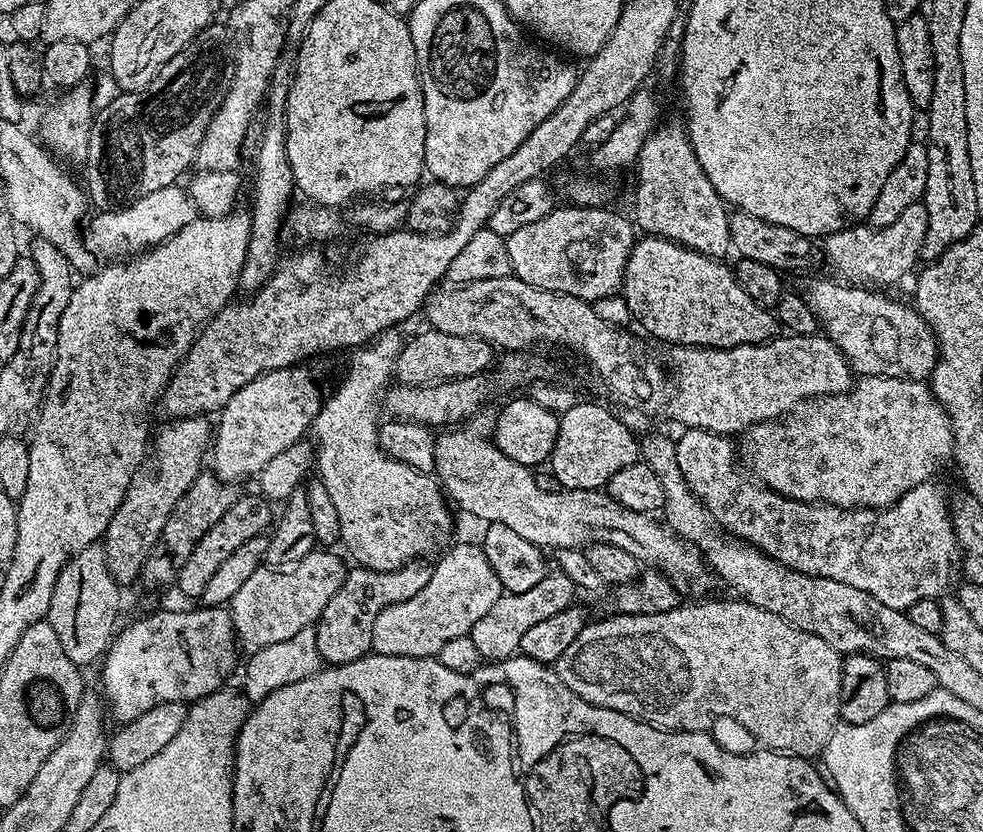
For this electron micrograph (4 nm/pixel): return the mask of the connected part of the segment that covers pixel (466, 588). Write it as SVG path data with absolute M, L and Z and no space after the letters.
M479 543L454 544L440 561L435 561L430 582L426 582L426 586L422 586L414 598L386 606L386 610L378 614L372 639L372 652L375 655L439 657L442 646L446 646L450 638L469 635L474 622L483 618L486 610L498 602L502 595L498 574L494 574L490 562L486 562L483 547Z

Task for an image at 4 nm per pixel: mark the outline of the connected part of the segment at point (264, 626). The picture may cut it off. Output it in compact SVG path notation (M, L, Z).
M313 550L310 554L306 554L306 558L302 558L302 562L293 564L283 570L277 570L267 566L262 566L258 570L254 570L254 574L250 574L250 578L242 586L238 586L238 594L234 594L230 601L230 611L232 613L232 629L236 631L236 638L241 649L245 648L245 653L251 654L262 650L262 646L274 646L274 642L286 642L286 638L291 638L293 634L298 634L298 630L310 628L319 620L322 610L326 610L326 602L330 602L330 598L334 598L334 594L338 594L338 590L342 586L346 575L346 567L338 557L332 553L332 550L324 550L328 552L320 552L321 550Z

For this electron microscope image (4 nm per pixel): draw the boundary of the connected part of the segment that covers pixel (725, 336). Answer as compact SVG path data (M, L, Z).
M645 235L643 238L637 239L636 245L632 248L630 258L626 262L626 270L624 271L624 287L622 295L631 312L633 321L640 320L640 324L652 336L657 336L660 340L665 340L668 346L687 346L689 348L737 348L743 344L762 344L766 340L773 339L778 332L778 321L769 309L758 306L758 302L754 302L754 298L750 298L750 294L746 294L746 290L742 290L742 286L738 286L735 271L731 267L728 268L719 259L703 256L697 252L691 252L690 249L684 248L680 244L675 244L673 240L666 240L663 236Z

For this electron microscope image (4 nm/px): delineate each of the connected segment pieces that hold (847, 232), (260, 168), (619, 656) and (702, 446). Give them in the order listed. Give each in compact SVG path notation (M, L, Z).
M923 203L908 204L906 211L885 228L853 226L823 237L822 256L828 259L829 266L841 281L853 286L896 284L912 267L917 267L916 260L921 259L920 251L927 233L927 207Z
M291 55L281 56L276 69L268 83L266 112L268 121L264 124L264 134L260 140L260 154L256 158L256 190L252 194L250 215L250 242L246 262L242 266L239 291L255 294L272 279L281 263L280 235L284 232L284 215L288 212L288 203L292 200L292 192L297 191L294 174L290 170L290 158L286 158L286 102L290 98L290 86L294 82L296 66Z
M739 598L732 600L706 600L702 604L681 603L675 608L665 612L654 614L638 614L637 616L625 616L612 614L609 620L600 620L597 624L585 623L582 634L570 642L570 646L562 653L554 665L558 678L578 694L586 702L594 706L602 706L610 710L618 710L618 714L626 714L635 720L641 720L655 728L661 728L663 732L691 732L704 734L709 731L715 716L725 716L736 724L741 724L756 740L761 740L765 749L773 752L783 752L789 756L802 756L816 758L823 753L824 748L830 742L837 723L840 720L840 691L842 690L842 666L844 665L841 653L836 652L830 642L822 642L809 632L798 630L790 622L778 618L778 614L770 614L770 610L762 610L753 604L747 604Z
M689 428L681 433L676 440L676 453L682 478L686 478L690 490L707 506L710 514L714 514L717 523L759 552L807 576L846 582L846 586L854 586L854 590L862 590L878 598L882 606L891 608L906 610L922 598L934 600L941 595L939 592L947 590L958 545L952 529L949 497L944 497L936 482L914 486L902 494L897 504L877 512L871 508L838 508L835 504L803 504L801 500L791 500L781 492L773 492L755 479L747 480L736 465L738 448L735 443L731 444L733 441L729 437L701 428Z

